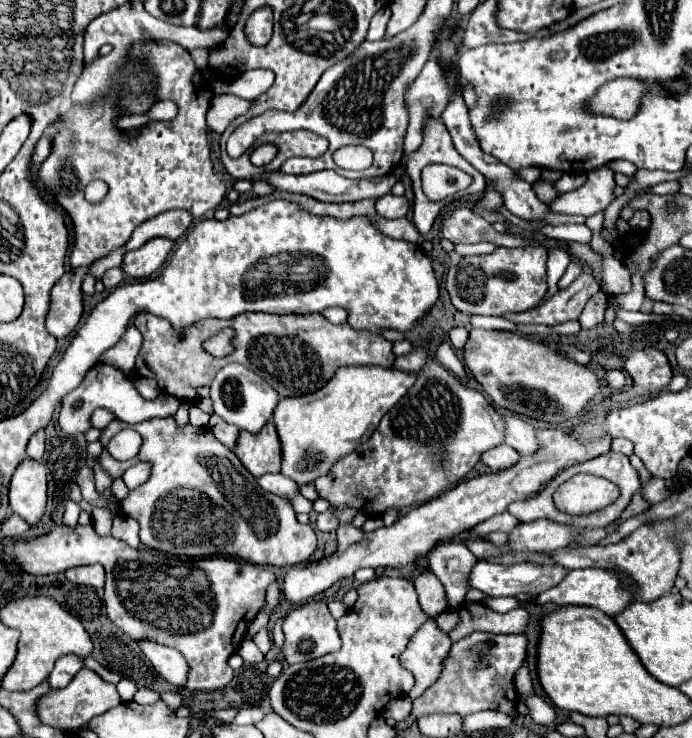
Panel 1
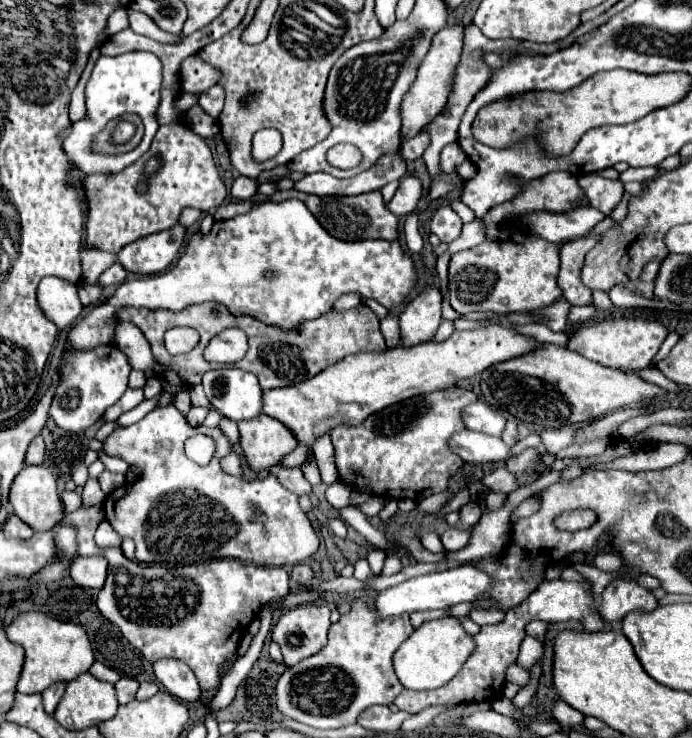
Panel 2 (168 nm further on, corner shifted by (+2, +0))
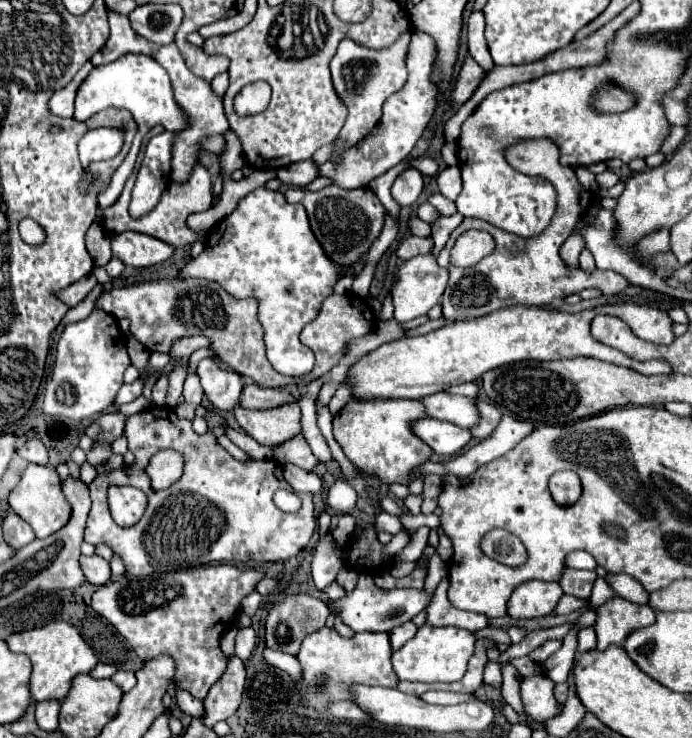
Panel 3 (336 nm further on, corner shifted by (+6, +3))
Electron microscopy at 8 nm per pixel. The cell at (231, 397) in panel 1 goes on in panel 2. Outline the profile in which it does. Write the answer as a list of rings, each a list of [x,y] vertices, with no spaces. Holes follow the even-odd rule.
[[[219,368],[203,374],[205,394],[211,406],[225,418],[241,422],[261,414],[263,390],[251,372]]]

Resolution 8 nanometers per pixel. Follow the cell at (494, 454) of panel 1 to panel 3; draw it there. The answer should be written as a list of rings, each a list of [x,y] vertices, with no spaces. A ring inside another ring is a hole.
[[[425,417],[425,419],[417,421],[413,425],[413,431],[421,439],[425,439],[425,443],[441,457],[457,455],[473,439],[473,435],[467,429],[449,425],[445,421],[437,421],[433,417]]]

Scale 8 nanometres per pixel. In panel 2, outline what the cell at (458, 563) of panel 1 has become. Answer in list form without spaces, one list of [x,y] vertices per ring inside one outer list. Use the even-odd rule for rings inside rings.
[[[421,532],[421,544],[429,552],[443,552],[443,544],[435,532]]]

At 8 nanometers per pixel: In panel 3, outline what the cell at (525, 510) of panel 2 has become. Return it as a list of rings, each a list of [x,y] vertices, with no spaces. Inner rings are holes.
[[[557,471],[549,479],[549,491],[557,505],[573,505],[581,497],[579,477],[573,471]]]

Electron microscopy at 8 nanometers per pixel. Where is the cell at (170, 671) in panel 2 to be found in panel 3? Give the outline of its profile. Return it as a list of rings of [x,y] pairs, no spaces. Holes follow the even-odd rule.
[[[177,687],[175,689],[175,699],[177,699],[177,705],[191,717],[201,717],[203,713],[203,705],[201,705],[201,699],[195,699],[191,693],[187,693],[185,689]]]

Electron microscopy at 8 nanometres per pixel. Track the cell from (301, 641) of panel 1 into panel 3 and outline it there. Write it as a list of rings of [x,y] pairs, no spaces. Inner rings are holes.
[[[309,595],[285,597],[283,601],[275,603],[273,609],[267,615],[265,643],[267,643],[269,649],[277,649],[277,651],[285,651],[289,655],[297,655],[299,649],[301,649],[303,637],[321,629],[325,625],[327,615],[329,615],[329,607],[321,599],[315,599],[315,597],[309,597]]]

